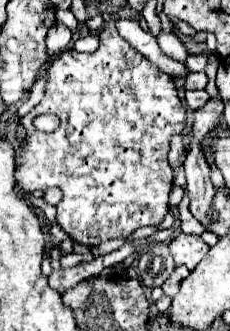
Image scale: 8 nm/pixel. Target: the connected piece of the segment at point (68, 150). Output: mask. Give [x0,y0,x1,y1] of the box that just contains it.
[16,24,186,246]

